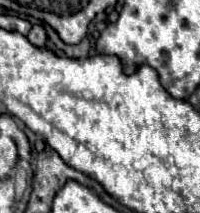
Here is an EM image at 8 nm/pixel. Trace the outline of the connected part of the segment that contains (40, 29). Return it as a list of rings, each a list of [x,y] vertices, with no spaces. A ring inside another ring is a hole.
[[[35,23],[33,25],[33,29],[29,31],[29,41],[33,43],[33,45],[37,45],[37,47],[43,47],[45,45],[45,41],[47,41],[47,33],[45,33],[45,27],[41,25],[41,23]]]

